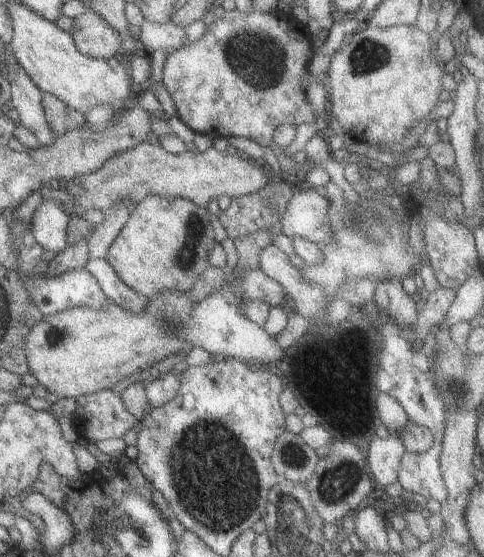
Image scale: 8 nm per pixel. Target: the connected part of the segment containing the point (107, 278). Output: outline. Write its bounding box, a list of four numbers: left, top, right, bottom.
[85,257,149,315]

